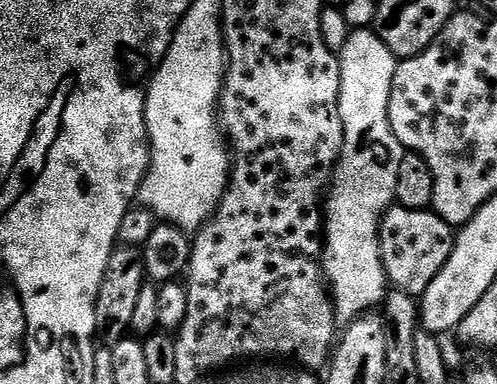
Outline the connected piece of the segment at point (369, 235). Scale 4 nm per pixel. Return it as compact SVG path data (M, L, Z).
M374 30L352 31L349 42L345 42L342 52L338 53L341 66L339 109L343 123L343 153L335 166L325 196L325 243L321 263L331 300L335 304L335 319L343 326L358 316L378 309L389 291L387 275L379 257L379 224L387 209L395 204L397 169L401 167L405 150L401 142L397 142L389 122L389 94L397 57L389 50L389 46L385 46L385 42L377 46L378 37Z

